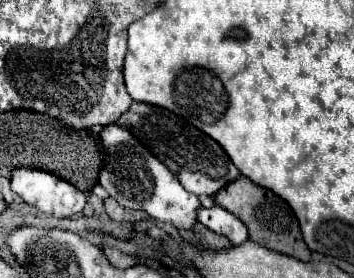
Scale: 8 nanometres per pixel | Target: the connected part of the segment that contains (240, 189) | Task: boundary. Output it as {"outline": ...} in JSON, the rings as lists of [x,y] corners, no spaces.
{"outline":[[[239,176],[237,180],[233,180],[225,188],[221,188],[221,192],[213,194],[213,202],[217,206],[229,210],[231,214],[235,214],[247,226],[249,240],[253,240],[273,252],[283,252],[285,256],[293,256],[303,262],[311,260],[311,252],[301,238],[301,230],[299,230],[295,214],[291,212],[289,204],[285,200],[281,200],[277,194],[273,194],[271,190],[253,184],[245,176]]]}

